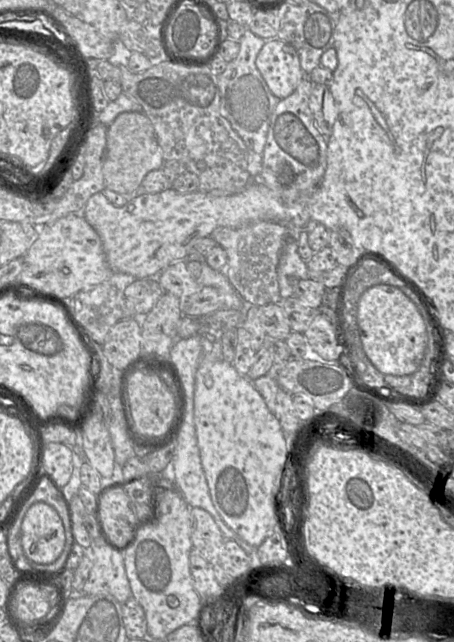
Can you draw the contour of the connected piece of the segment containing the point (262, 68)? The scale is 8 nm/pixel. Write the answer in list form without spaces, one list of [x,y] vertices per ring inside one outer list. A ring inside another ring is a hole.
[[[279,38],[264,40],[266,42],[256,58],[256,66],[271,92],[284,99],[305,78],[299,54],[293,45]]]

